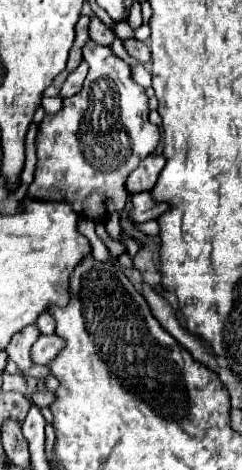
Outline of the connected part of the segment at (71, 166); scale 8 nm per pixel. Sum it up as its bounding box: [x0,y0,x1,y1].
[29,41,159,221]

